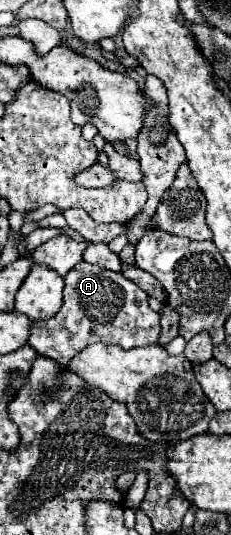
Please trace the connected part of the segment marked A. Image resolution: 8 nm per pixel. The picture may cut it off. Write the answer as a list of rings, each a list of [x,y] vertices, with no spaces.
[[[81,262],[65,276],[65,292],[61,310],[43,322],[33,322],[29,346],[41,356],[53,358],[61,366],[67,366],[73,356],[85,350],[89,344],[115,344],[125,350],[135,346],[157,344],[161,326],[157,312],[147,304],[147,294],[121,272],[111,272],[95,264]]]

